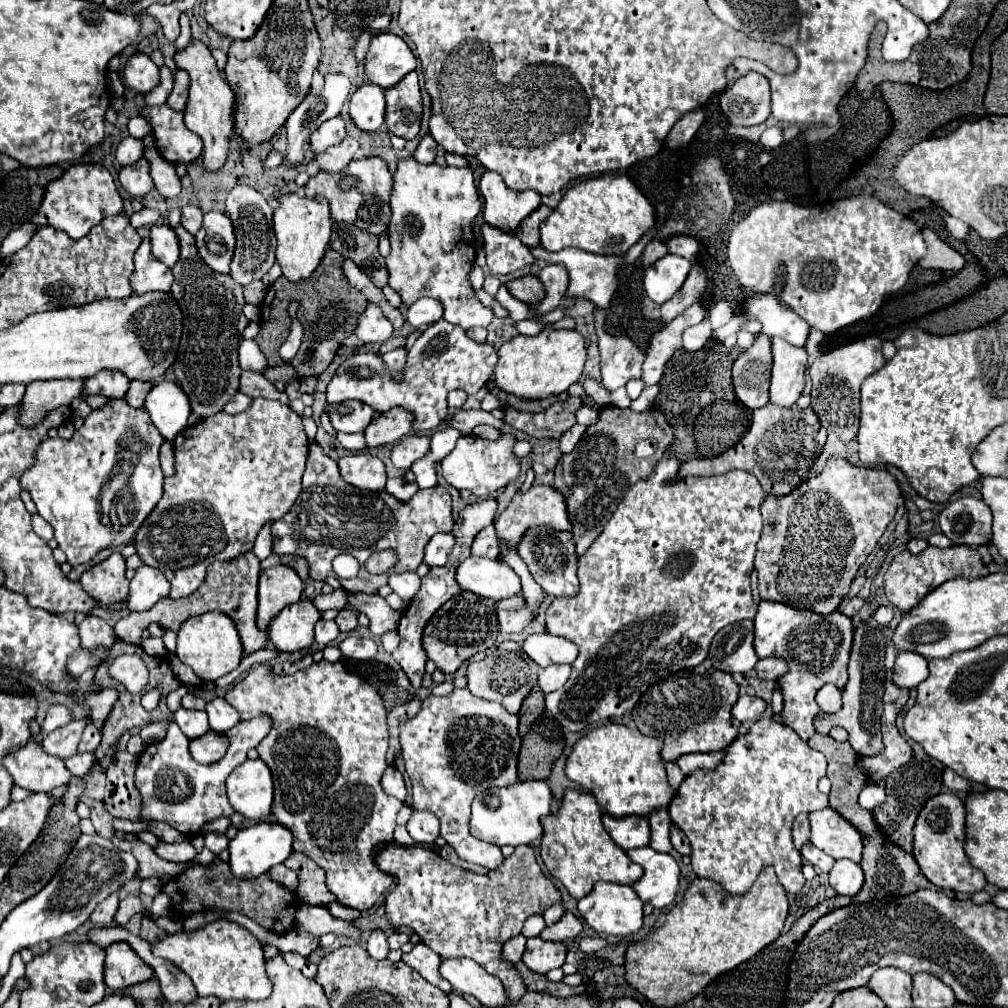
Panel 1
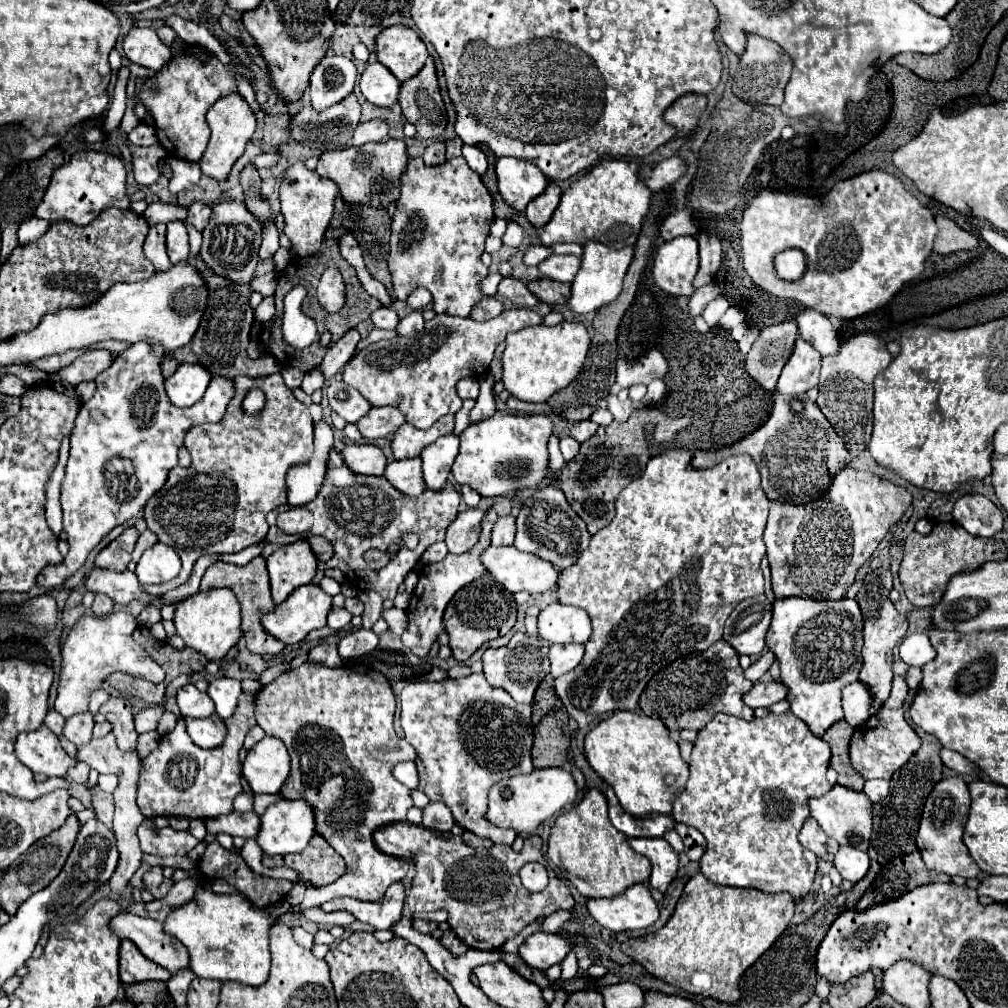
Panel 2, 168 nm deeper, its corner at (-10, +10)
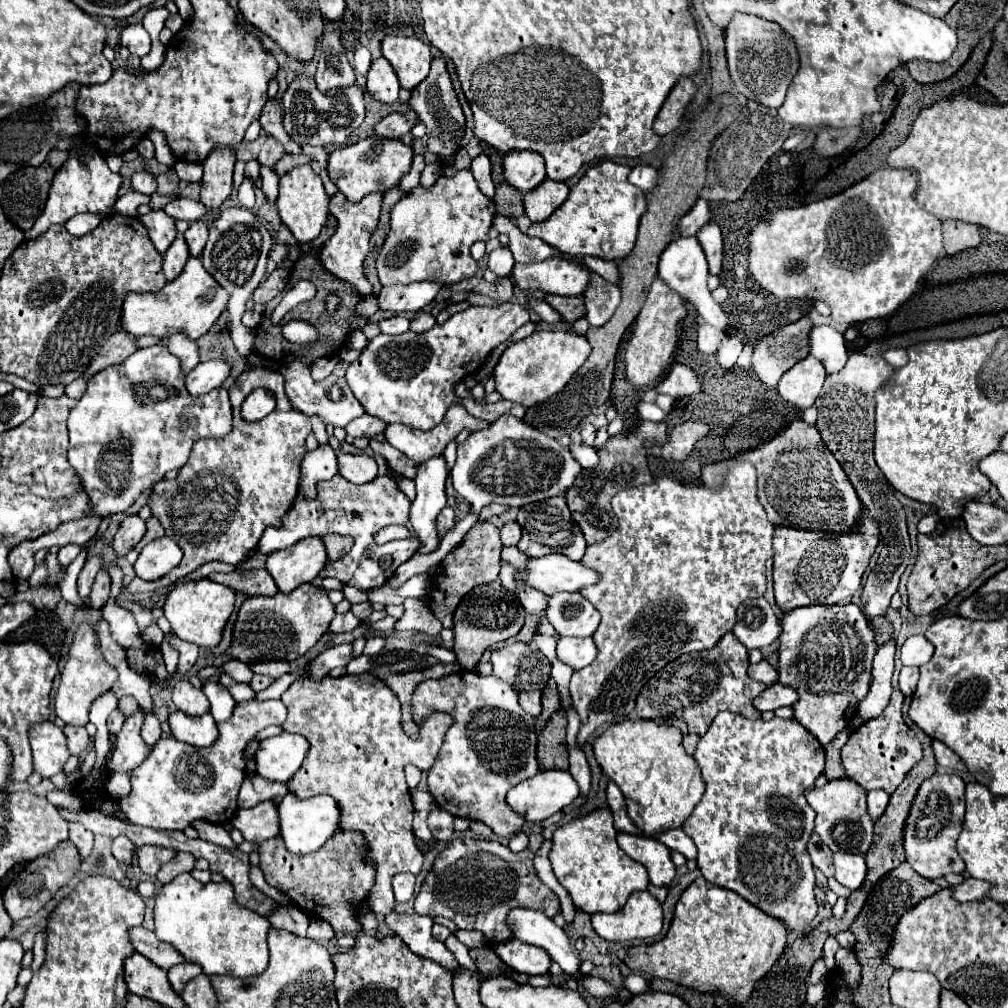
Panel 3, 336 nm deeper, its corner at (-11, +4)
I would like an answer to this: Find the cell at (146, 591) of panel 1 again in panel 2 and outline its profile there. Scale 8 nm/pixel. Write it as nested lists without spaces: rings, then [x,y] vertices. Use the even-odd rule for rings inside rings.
[[[157,542],[155,546],[147,548],[143,556],[137,562],[137,578],[141,584],[163,584],[173,580],[181,570],[181,560],[177,552],[167,546]]]

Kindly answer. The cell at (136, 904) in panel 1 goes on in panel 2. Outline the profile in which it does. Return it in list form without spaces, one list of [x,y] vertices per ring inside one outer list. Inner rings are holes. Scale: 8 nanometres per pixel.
[[[155,866],[143,874],[143,886],[145,888],[157,888],[161,882],[163,882],[163,868],[161,866]]]

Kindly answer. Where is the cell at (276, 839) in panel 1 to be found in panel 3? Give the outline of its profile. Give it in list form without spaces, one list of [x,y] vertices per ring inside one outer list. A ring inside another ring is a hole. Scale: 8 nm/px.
[[[286,794],[284,800],[278,804],[280,808],[280,834],[284,844],[294,854],[310,854],[324,846],[328,838],[332,838],[340,830],[340,806],[332,796],[320,794],[312,798],[296,798],[294,794]]]

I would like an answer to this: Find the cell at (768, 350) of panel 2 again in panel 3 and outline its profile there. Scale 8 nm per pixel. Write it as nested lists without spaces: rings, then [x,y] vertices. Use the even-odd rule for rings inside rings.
[[[802,316],[798,322],[792,322],[766,336],[754,348],[754,372],[764,382],[764,386],[776,388],[782,374],[808,356],[808,332],[812,326],[814,324],[810,316]]]

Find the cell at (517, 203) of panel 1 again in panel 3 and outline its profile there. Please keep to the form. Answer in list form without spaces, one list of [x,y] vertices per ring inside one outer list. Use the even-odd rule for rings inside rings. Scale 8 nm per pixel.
[[[514,150],[504,154],[504,178],[520,192],[534,190],[544,178],[544,158],[534,150]]]

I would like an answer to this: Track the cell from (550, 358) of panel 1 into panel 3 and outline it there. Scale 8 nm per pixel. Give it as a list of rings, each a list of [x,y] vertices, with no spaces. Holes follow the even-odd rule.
[[[536,330],[528,338],[512,344],[500,356],[494,368],[496,392],[510,402],[518,402],[524,408],[530,408],[538,402],[548,400],[560,392],[576,370],[586,362],[590,354],[590,344],[584,336],[564,330]]]

